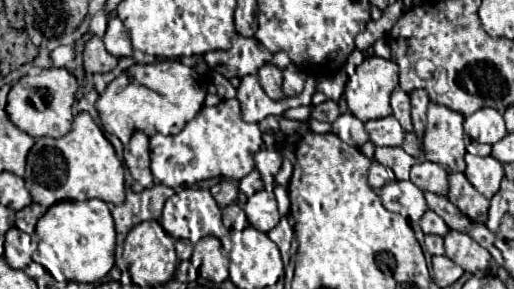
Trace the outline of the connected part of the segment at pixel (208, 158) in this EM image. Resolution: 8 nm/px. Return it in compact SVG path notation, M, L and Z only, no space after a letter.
M224 99L216 107L202 107L178 135L156 133L150 137L150 171L158 183L172 189L214 177L240 181L254 169L254 153L262 145L258 123L246 123L242 119L238 99Z

